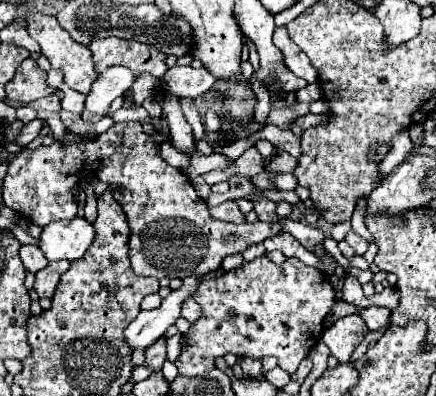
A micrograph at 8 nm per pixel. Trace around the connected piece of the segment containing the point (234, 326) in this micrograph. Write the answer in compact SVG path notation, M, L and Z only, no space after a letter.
M261 255L249 263L243 263L235 271L227 271L217 279L201 283L193 293L193 298L203 307L203 315L197 319L197 323L191 325L185 339L185 347L175 361L179 375L187 377L205 375L215 369L215 359L227 353L249 359L261 359L265 355L273 355L279 359L279 367L283 371L295 373L297 365L309 355L309 351L321 339L323 319L329 313L331 305L335 303L335 291L323 273L319 273L313 267L307 267L299 259L287 259L285 263L275 265L265 255Z

